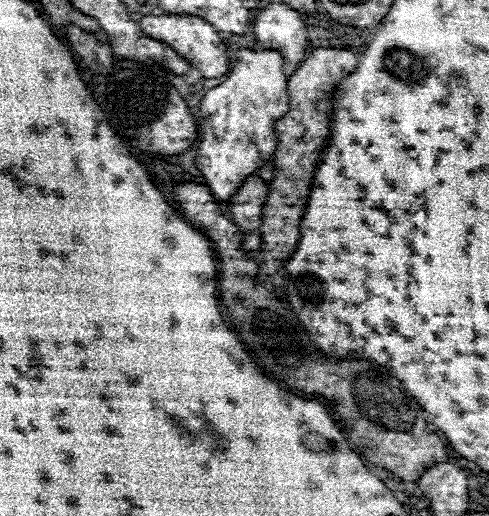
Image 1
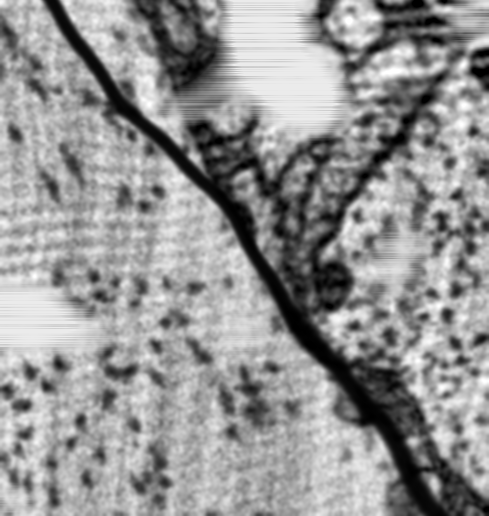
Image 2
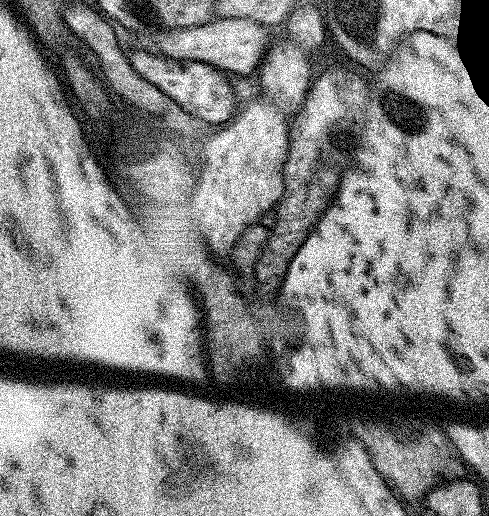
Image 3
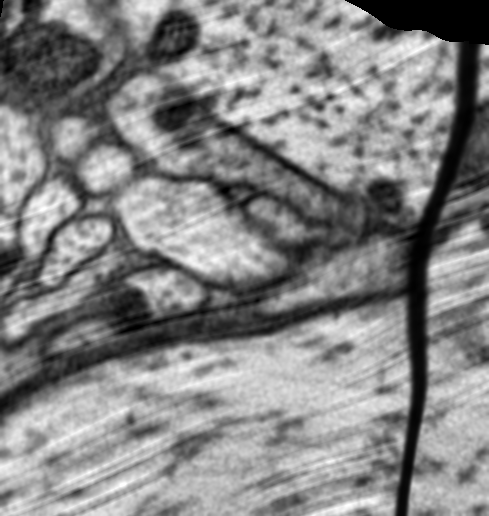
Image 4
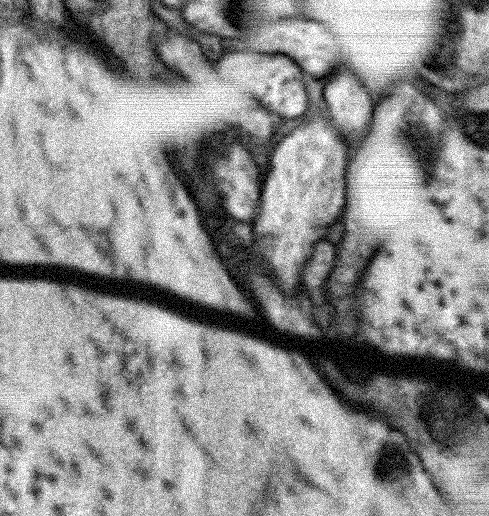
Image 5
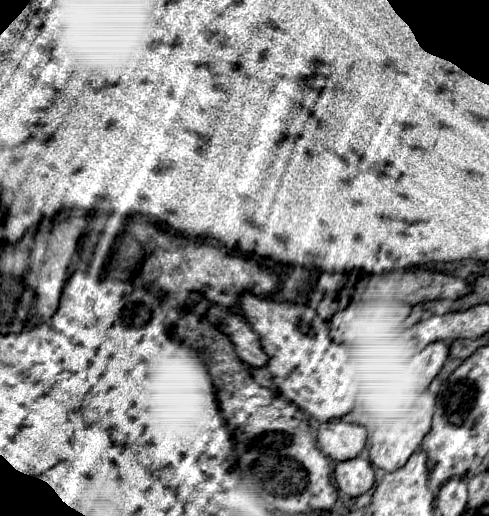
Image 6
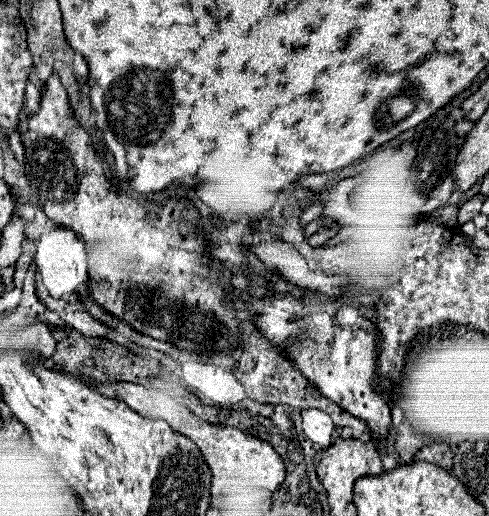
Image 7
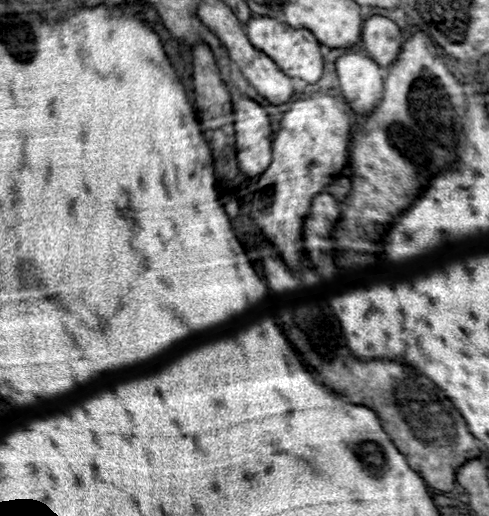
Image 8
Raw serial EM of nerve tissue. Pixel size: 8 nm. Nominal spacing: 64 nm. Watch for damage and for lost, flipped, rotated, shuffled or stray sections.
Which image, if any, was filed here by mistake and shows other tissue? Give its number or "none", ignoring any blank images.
7

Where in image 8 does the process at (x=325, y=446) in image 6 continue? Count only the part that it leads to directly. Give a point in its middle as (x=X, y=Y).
(x=361, y=82)

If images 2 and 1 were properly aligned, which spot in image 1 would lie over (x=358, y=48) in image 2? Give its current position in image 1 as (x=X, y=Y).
(x=289, y=61)

